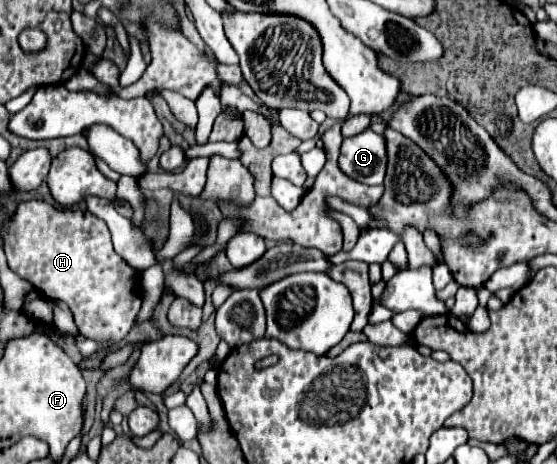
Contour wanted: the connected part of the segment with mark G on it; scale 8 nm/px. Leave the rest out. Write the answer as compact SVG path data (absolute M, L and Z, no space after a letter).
M371 129L363 133L343 139L339 169L365 185L381 185L385 177L385 139Z

